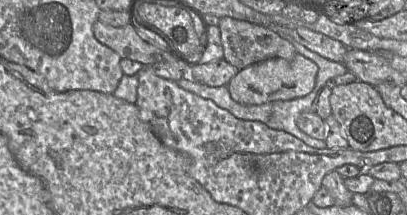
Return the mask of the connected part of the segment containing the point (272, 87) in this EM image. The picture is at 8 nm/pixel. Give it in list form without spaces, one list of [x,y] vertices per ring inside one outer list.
[[[297,52],[291,60],[271,58],[241,69],[227,86],[236,102],[242,105],[260,105],[306,96],[315,87],[317,72],[317,64]]]

